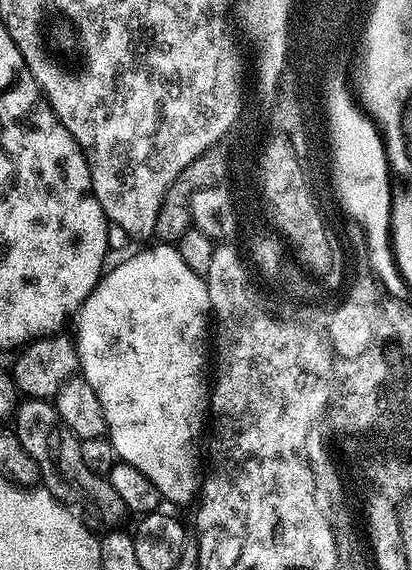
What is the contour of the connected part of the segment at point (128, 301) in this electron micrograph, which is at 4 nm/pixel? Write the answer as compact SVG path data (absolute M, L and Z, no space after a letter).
M161 242L155 243L153 246L155 248L146 248L143 252L138 252L135 256L120 261L114 269L111 267L94 287L92 294L88 294L88 298L82 303L81 308L78 309L76 313L76 320L78 319L78 336L76 335L78 366L82 379L88 382L88 386L92 386L92 390L96 390L96 398L100 398L100 406L104 410L104 418L106 419L108 438L116 450L119 461L136 466L136 470L140 470L140 474L144 474L144 478L148 478L148 482L152 482L152 486L156 486L163 501L169 502L171 500L174 504L186 504L190 499L193 501L199 495L204 479L200 468L198 472L198 439L202 436L202 427L205 424L207 427L210 407L212 384L208 376L206 380L206 348L208 352L208 329L212 324L212 313L205 279L197 276L192 270L188 270L188 265L184 263L184 258L180 258L177 247Z

